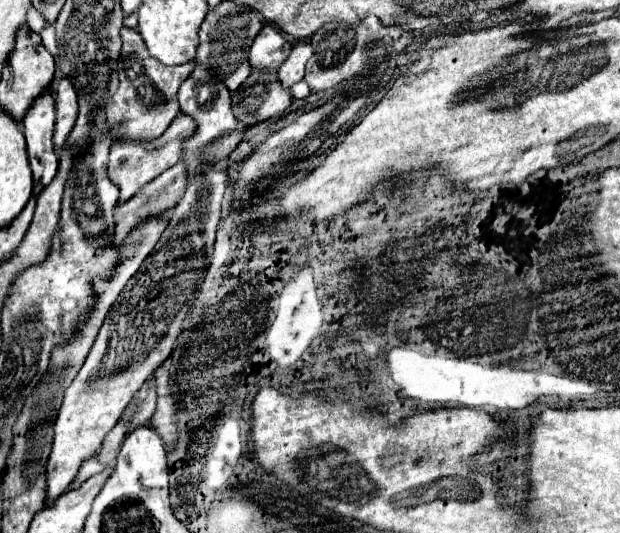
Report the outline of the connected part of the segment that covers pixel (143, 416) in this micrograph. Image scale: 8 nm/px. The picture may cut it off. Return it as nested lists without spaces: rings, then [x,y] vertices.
[[[154,378],[144,382],[144,386],[138,392],[138,402],[136,402],[136,412],[132,416],[132,422],[126,432],[132,432],[138,426],[146,426],[152,412],[156,408],[156,390],[154,390]]]

